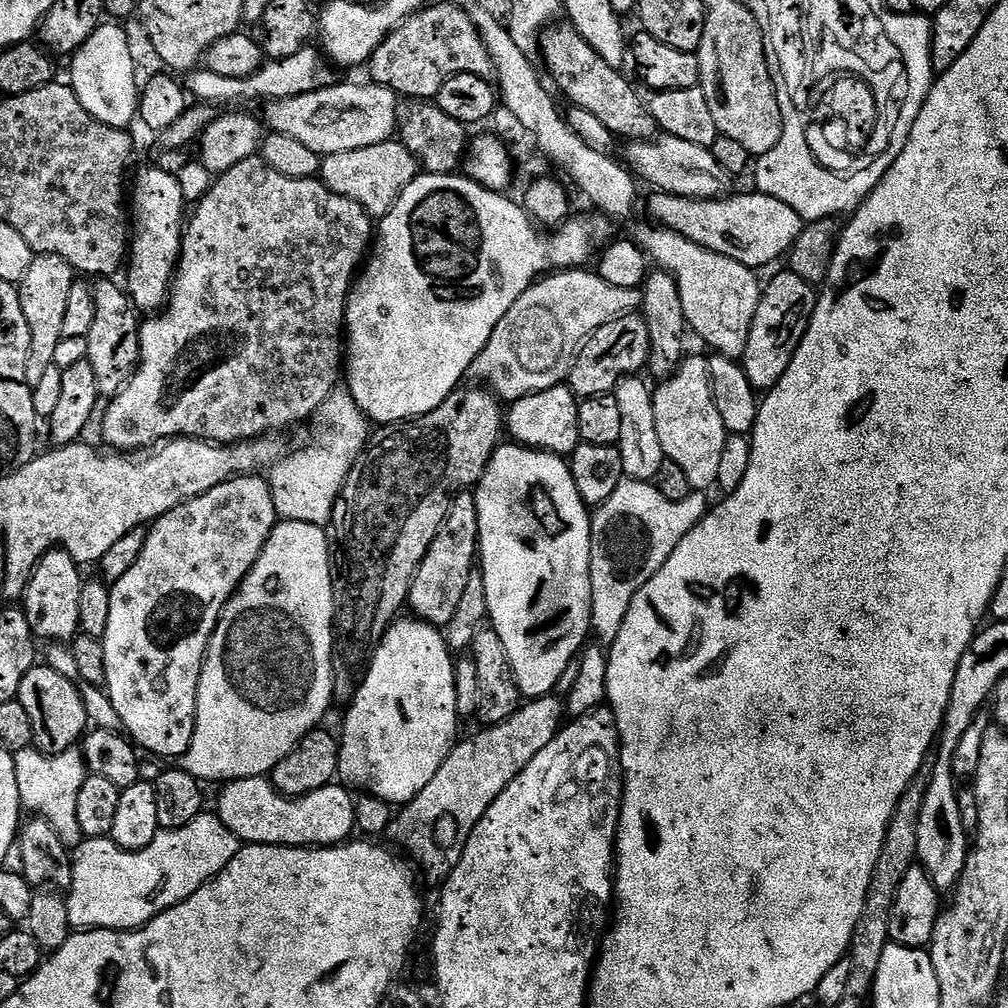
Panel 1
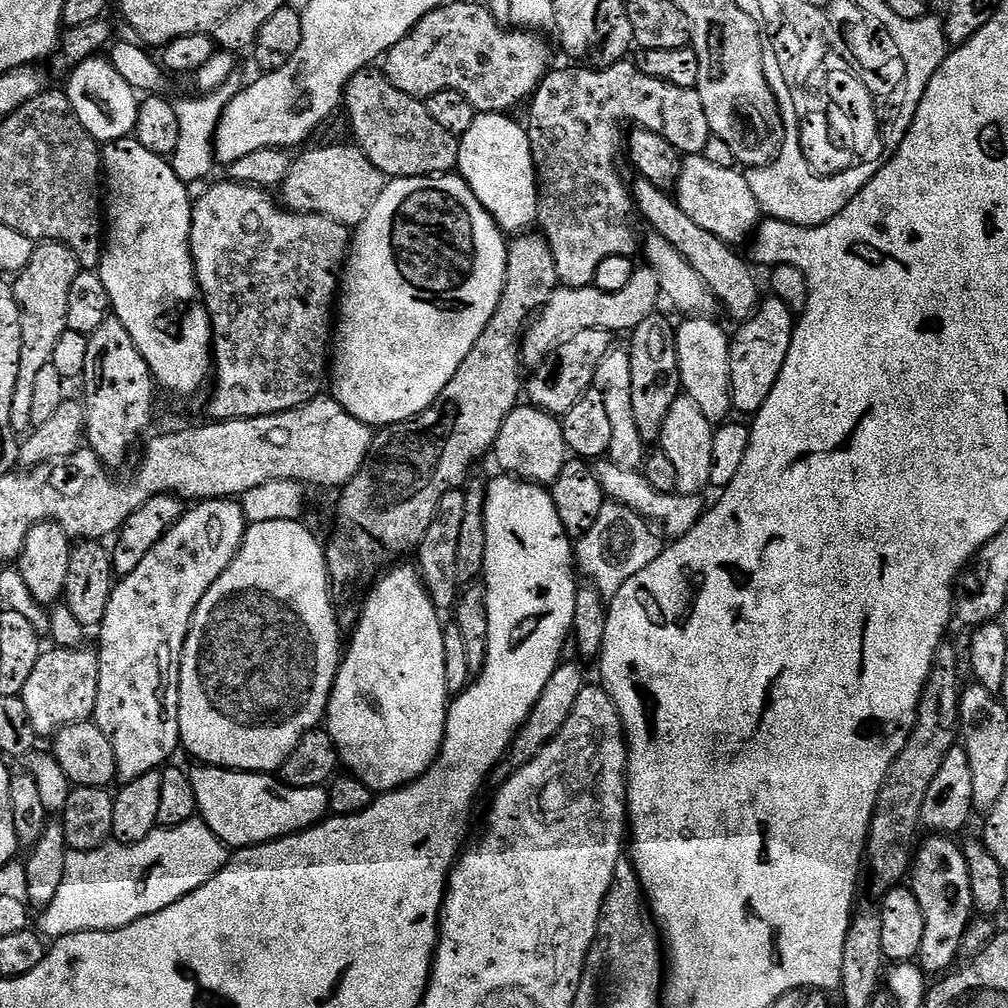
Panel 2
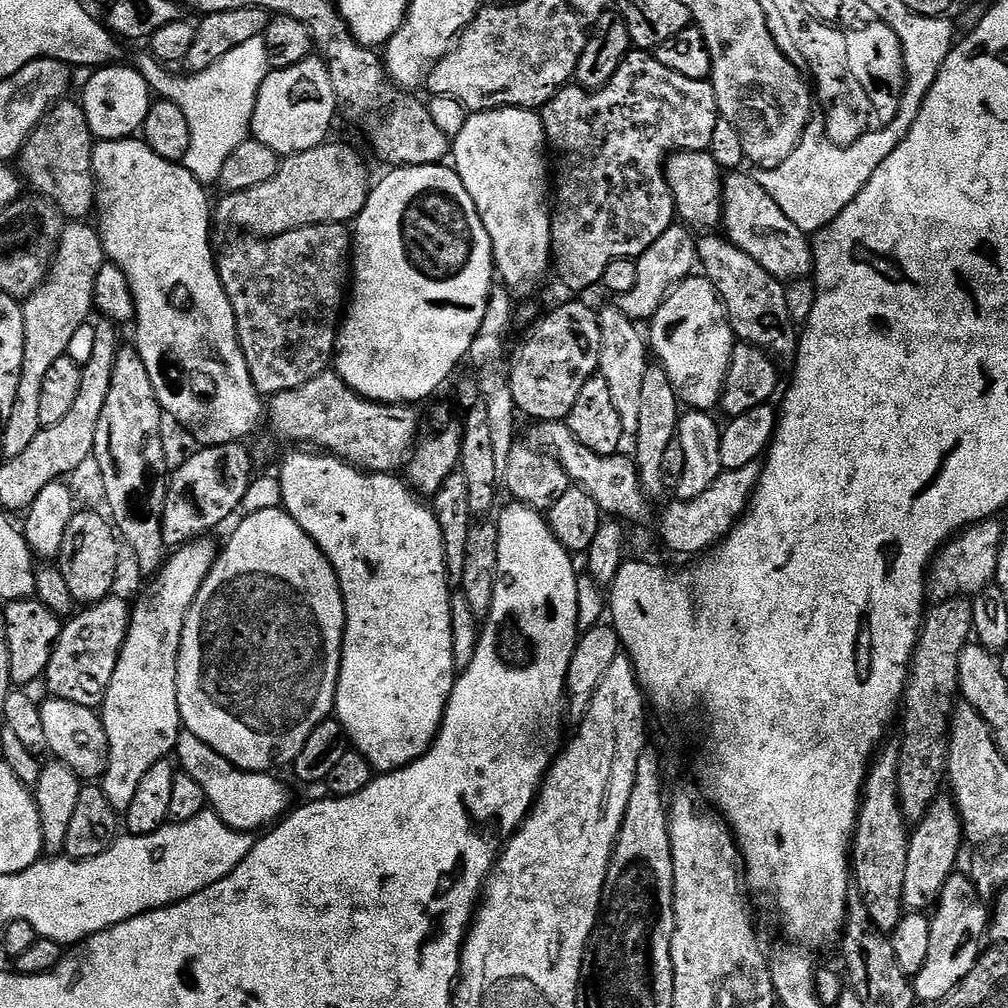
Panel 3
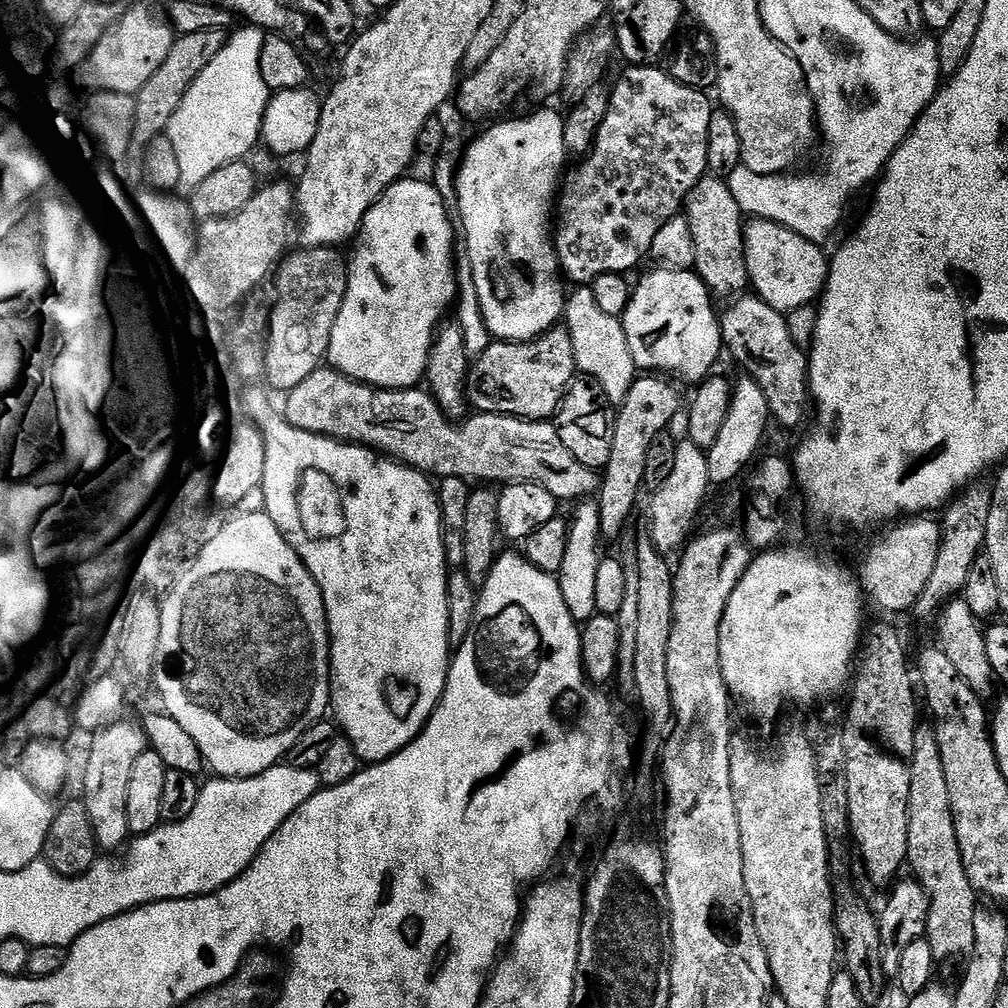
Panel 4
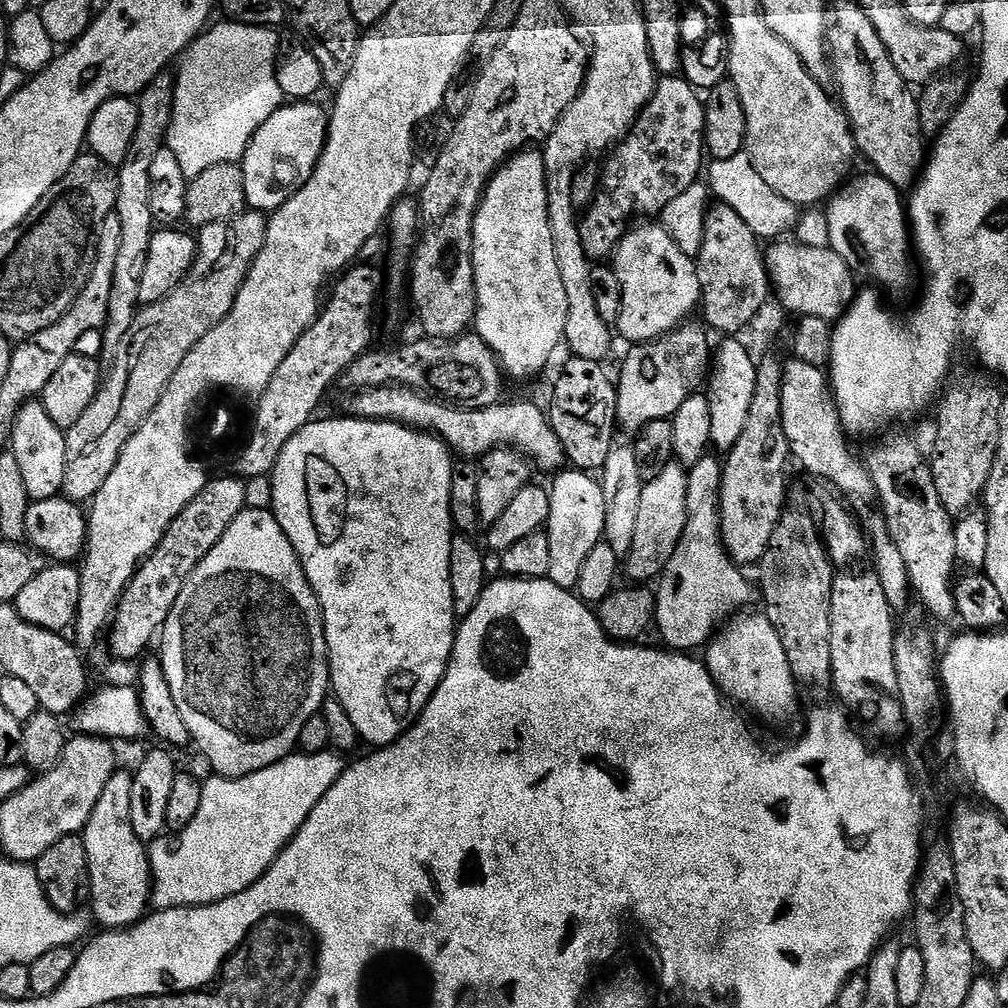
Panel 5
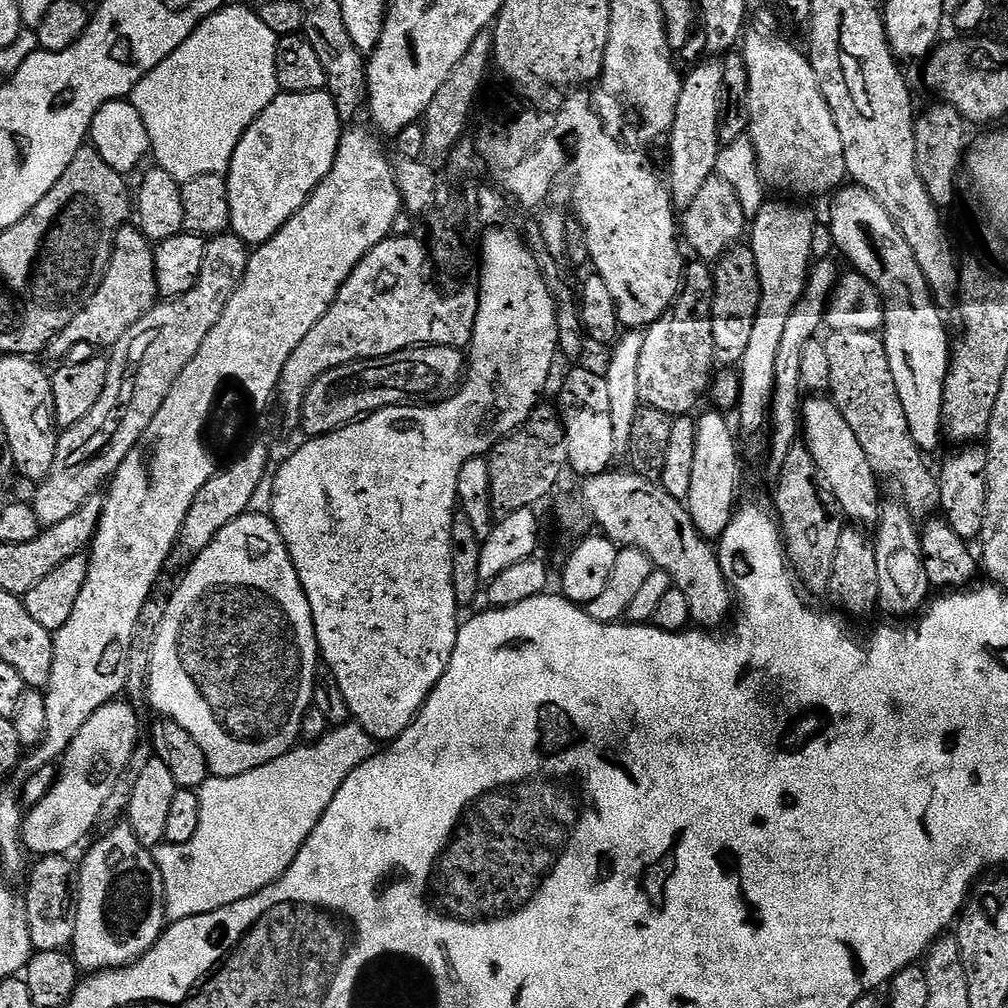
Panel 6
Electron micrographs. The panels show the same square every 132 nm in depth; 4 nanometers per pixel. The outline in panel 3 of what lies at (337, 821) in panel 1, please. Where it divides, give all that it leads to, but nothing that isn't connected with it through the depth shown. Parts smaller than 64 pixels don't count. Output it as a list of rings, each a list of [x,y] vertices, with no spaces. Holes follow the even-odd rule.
[[[181,731],[174,756],[178,764],[180,759],[179,767],[182,771],[190,774],[190,778],[194,778],[194,782],[198,782],[202,790],[206,790],[211,811],[234,830],[252,834],[255,833],[255,828],[267,829],[289,811],[288,788],[282,781],[275,780],[275,775],[266,772],[244,772],[233,767],[228,760],[222,758],[222,754],[206,746],[206,742],[202,742],[202,738],[198,738],[193,732]]]

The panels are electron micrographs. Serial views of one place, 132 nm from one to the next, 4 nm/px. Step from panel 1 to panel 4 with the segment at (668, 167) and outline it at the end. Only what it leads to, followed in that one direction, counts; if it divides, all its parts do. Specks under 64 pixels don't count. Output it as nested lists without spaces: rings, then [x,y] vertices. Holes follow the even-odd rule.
[[[752,218],[746,224],[748,278],[755,293],[767,304],[785,314],[798,306],[816,304],[828,283],[830,260],[819,243],[799,236],[794,230],[774,222]]]

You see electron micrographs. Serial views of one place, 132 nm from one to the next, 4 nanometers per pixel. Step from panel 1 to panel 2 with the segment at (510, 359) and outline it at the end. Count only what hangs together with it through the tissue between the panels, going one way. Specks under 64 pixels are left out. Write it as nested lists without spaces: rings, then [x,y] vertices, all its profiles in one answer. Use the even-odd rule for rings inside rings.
[[[651,266],[637,267],[634,278],[626,290],[607,292],[595,286],[557,288],[550,302],[541,308],[538,315],[529,323],[522,341],[522,360],[525,365],[539,366],[549,359],[574,334],[591,328],[604,328],[613,334],[631,333],[646,318],[657,311],[656,303],[662,300],[660,275]]]

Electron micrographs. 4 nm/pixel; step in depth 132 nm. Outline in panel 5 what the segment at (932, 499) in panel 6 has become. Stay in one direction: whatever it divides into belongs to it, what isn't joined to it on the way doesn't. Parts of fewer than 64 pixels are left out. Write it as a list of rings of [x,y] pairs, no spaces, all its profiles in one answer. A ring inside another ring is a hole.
[[[888,440],[869,454],[866,467],[876,487],[878,508],[880,504],[888,535],[894,538],[894,546],[898,546],[906,562],[913,593],[918,600],[920,596],[925,610],[934,619],[953,619],[956,616],[954,577],[958,569],[956,525],[946,506],[942,506],[942,498],[938,498],[938,486],[934,486],[925,453],[923,456],[908,440]]]

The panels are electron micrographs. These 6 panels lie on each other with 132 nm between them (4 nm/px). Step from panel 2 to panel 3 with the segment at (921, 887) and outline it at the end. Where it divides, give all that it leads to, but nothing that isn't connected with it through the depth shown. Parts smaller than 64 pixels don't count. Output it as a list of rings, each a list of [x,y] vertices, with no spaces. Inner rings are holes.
[[[953,874],[948,879],[940,895],[940,901],[936,903],[936,907],[931,913],[930,950],[926,953],[926,963],[922,965],[922,970],[918,970],[918,974],[911,981],[915,999],[920,1002],[925,1000],[925,1005],[928,1006],[949,996],[962,982],[962,978],[966,978],[966,974],[970,974],[970,970],[974,970],[974,966],[979,962],[982,955],[980,943],[986,940],[990,915],[989,907],[984,906],[986,904],[985,897],[981,896],[980,891],[976,889],[975,883],[971,879],[967,880],[966,877],[960,875]]]

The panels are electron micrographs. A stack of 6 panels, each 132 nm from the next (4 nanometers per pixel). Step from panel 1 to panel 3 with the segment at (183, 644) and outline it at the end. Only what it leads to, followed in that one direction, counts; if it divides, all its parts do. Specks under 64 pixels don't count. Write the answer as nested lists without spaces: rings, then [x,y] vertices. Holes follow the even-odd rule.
[[[197,538],[189,544],[181,544],[165,559],[163,568],[151,581],[152,593],[132,608],[126,642],[120,651],[118,666],[114,666],[114,678],[110,678],[102,705],[102,719],[108,739],[108,765],[102,777],[102,787],[110,806],[114,806],[117,813],[127,813],[130,801],[138,790],[138,782],[142,782],[142,774],[146,774],[150,766],[169,759],[175,753],[182,731],[178,710],[178,654],[182,630],[186,614],[190,614],[190,606],[194,606],[194,598],[198,598],[198,590],[202,590],[202,582],[206,582],[210,570],[216,565],[217,555],[218,544],[216,548],[212,538]]]

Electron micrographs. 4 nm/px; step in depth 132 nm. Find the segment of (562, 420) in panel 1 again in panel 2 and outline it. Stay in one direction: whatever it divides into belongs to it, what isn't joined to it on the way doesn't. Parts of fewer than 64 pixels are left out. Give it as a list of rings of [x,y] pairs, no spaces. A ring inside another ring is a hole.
[[[518,406],[502,422],[502,430],[496,439],[494,457],[505,473],[541,486],[555,485],[570,459],[567,434],[559,415],[535,406]]]

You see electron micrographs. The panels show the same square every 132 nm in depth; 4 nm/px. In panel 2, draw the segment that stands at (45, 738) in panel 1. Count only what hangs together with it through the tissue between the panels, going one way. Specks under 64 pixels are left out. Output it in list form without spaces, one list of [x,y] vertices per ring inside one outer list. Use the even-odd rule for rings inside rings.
[[[88,646],[61,647],[41,651],[38,666],[26,681],[22,693],[30,716],[34,718],[37,737],[51,737],[66,726],[87,721],[95,713],[100,682],[100,658]]]

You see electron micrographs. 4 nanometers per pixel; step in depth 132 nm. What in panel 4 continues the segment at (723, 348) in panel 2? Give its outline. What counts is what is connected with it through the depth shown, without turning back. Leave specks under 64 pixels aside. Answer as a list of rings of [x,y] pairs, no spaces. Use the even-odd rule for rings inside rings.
[[[659,267],[653,272],[646,273],[640,281],[635,281],[632,301],[622,317],[627,338],[631,342],[631,350],[635,354],[636,367],[640,370],[659,370],[673,377],[681,376],[682,379],[689,380],[692,386],[696,386],[713,375],[712,367],[715,366],[720,352],[722,353],[721,317],[718,312],[716,316],[716,308],[712,305],[714,303],[712,293],[695,271]]]

